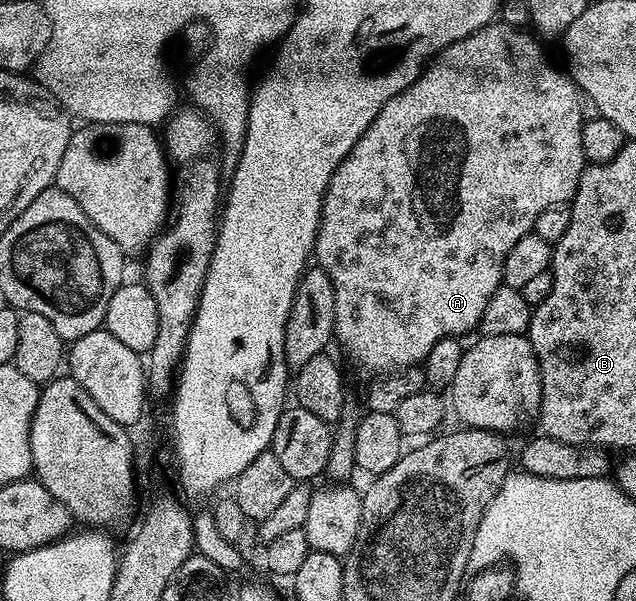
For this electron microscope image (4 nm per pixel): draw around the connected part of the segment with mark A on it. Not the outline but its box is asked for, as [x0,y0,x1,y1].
[314,22,586,374]

